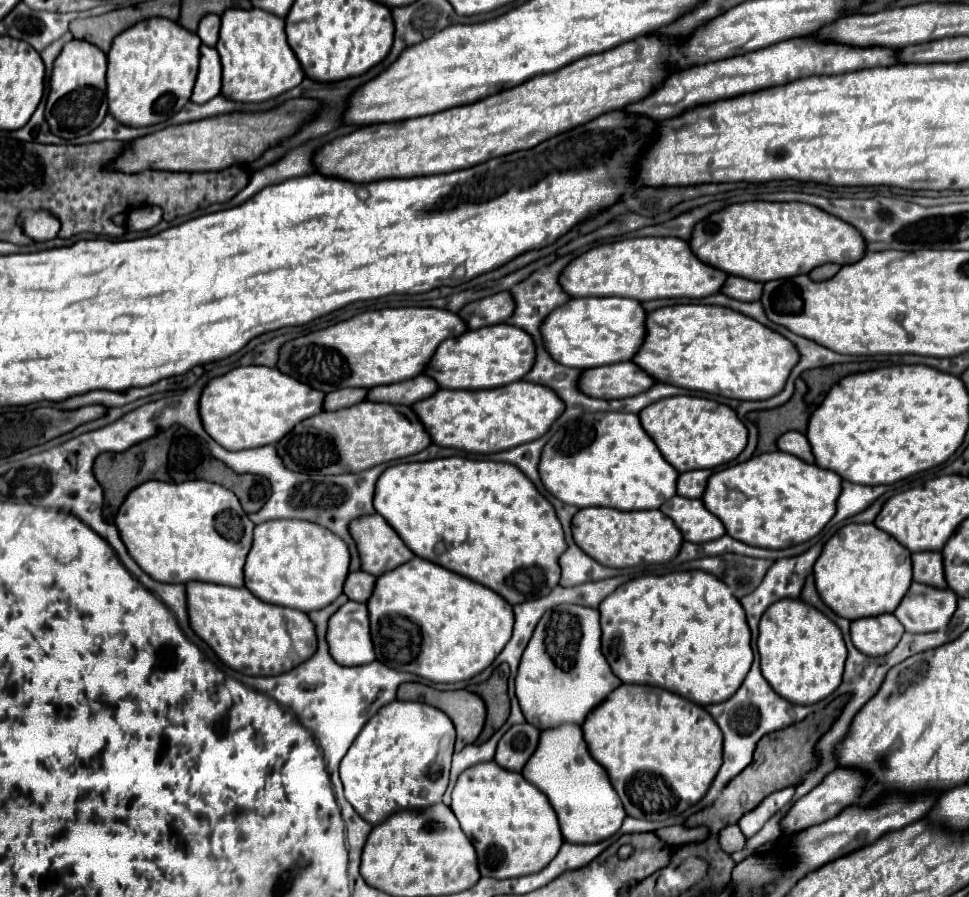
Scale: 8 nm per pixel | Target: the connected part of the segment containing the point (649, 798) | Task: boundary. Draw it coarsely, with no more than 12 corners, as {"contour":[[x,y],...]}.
{"contour":[[620,685],[582,725],[624,811],[664,821],[722,767],[722,731]]}

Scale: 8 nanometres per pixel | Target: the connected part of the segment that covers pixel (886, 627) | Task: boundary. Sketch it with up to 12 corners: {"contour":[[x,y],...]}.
{"contour":[[890,613],[850,623],[854,647],[892,651],[904,627]]}

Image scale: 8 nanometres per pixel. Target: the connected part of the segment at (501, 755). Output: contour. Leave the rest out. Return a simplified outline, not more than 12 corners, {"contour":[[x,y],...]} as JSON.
{"contour":[[512,725],[498,743],[494,761],[522,771],[538,747],[540,731]]}

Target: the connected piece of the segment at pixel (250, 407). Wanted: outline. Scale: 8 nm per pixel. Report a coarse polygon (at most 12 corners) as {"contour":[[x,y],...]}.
{"contour":[[236,367],[200,397],[228,451],[278,443],[324,393],[276,367]]}

